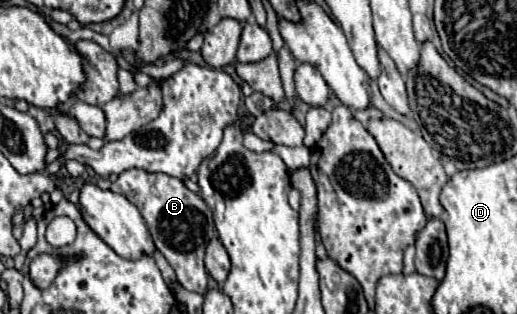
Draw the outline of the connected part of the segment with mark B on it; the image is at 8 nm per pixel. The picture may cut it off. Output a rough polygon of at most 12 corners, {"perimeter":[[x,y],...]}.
{"perimeter":[[122,172],[140,210],[186,290],[206,294],[212,214],[182,180]]}

